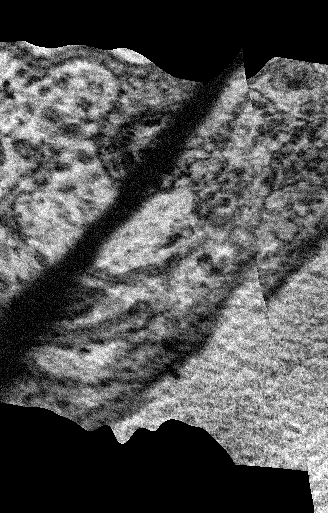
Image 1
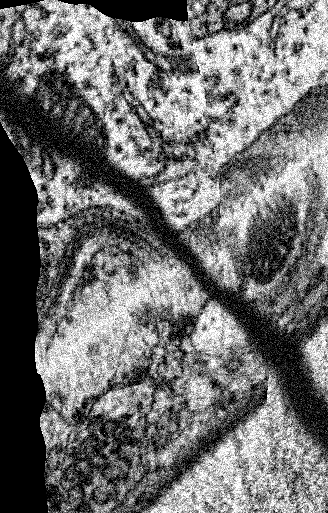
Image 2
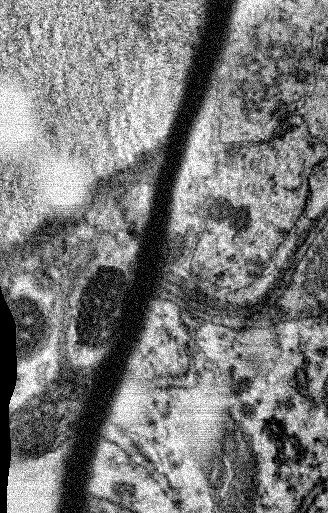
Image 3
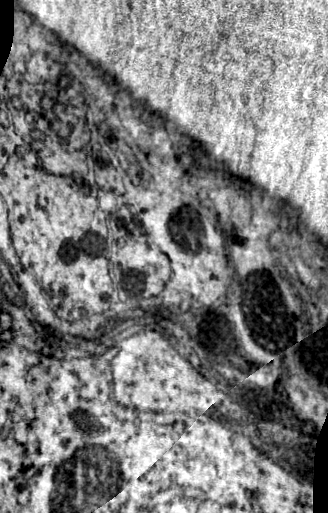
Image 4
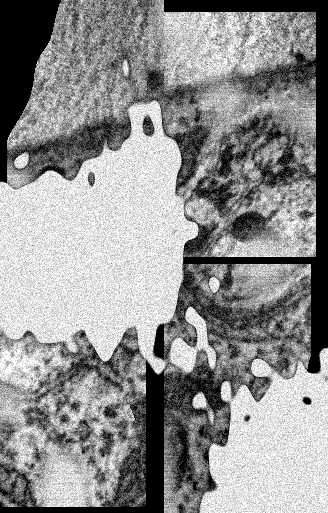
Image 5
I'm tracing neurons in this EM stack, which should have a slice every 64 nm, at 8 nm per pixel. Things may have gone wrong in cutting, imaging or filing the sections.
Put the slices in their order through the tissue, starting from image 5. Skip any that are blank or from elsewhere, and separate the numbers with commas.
5, 4, 3, 2, 1

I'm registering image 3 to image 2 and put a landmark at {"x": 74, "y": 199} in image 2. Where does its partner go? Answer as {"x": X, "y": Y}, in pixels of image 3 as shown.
{"x": 270, "y": 343}

